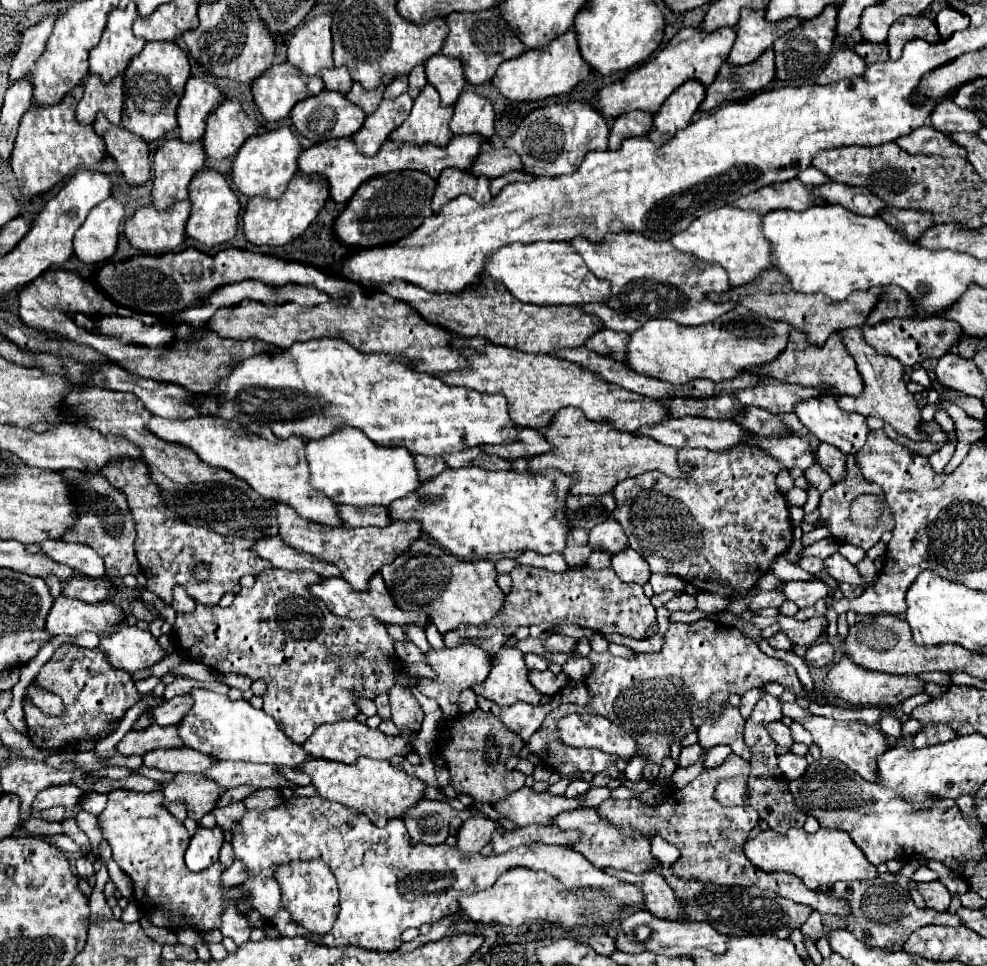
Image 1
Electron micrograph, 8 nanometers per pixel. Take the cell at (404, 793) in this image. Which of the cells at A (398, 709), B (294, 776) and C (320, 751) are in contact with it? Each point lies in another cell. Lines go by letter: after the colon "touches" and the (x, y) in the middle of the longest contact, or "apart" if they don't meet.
A: apart
B: touches (306, 774)
C: touches (345, 762)

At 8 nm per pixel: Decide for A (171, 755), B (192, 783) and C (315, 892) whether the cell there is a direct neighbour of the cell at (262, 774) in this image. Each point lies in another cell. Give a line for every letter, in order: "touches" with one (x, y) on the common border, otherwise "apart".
A: touches (207, 767)
B: touches (213, 781)
C: apart

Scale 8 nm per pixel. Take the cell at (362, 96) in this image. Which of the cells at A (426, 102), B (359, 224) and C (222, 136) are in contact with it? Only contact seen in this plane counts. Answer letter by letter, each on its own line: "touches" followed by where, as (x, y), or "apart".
A: apart
B: apart
C: apart

